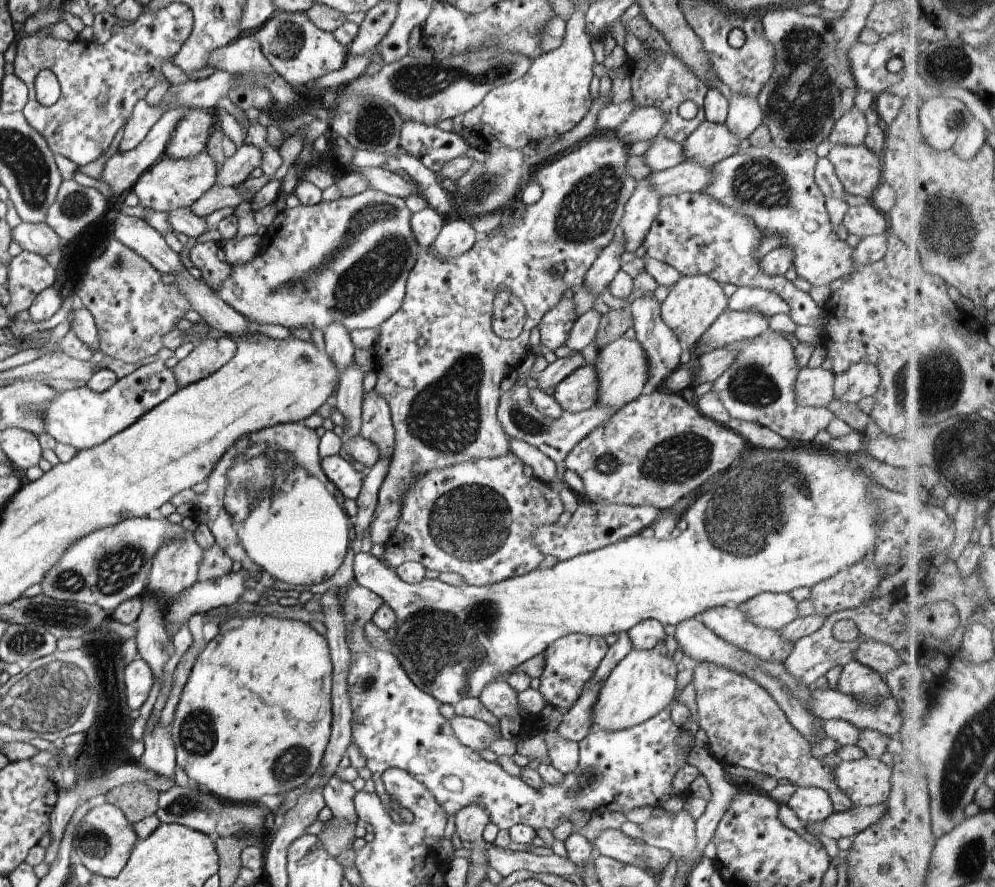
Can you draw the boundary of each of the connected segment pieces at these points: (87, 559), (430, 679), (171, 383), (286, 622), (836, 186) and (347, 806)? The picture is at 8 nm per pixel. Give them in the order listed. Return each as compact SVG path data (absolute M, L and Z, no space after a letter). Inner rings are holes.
M146 516L132 517L119 522L117 525L94 531L77 540L49 571L45 580L41 582L43 593L56 600L100 604L100 608L104 608L104 610L116 608L121 602L140 597L146 593L154 555L162 547L165 547L172 538L176 539L182 530L185 529L181 525L170 523L166 518L152 519Z
M759 447L752 454L739 459L732 464L728 470L708 488L704 488L698 498L688 507L682 518L687 521L686 530L676 538L668 538L666 540L658 540L655 536L647 538L640 533L637 535L623 538L614 544L607 547L579 554L574 558L558 562L552 568L536 569L528 574L514 577L502 582L497 582L493 585L485 587L477 587L476 585L450 585L442 579L429 579L424 577L420 582L407 583L403 581L395 572L394 568L386 565L383 559L374 557L371 553L356 551L353 558L353 573L356 584L367 588L369 591L374 591L378 596L383 598L383 602L391 606L398 616L395 626L386 632L386 635L391 640L392 653L394 653L402 666L405 668L408 676L414 681L420 690L431 694L441 703L450 703L455 705L459 700L466 697L478 697L481 690L486 685L496 681L504 681L504 676L508 675L522 662L526 662L532 656L540 654L546 647L554 642L557 638L563 637L570 633L594 634L594 636L610 636L610 634L618 634L618 632L627 632L635 624L646 619L659 620L664 626L674 624L690 617L696 617L704 609L717 606L739 606L747 600L754 598L760 593L789 593L794 588L811 588L817 582L826 580L834 576L839 570L845 569L859 561L867 554L875 555L879 551L879 543L876 533L880 530L880 524L884 524L883 520L876 523L876 508L874 508L874 500L870 498L869 488L872 486L872 479L864 471L858 471L850 465L847 465L840 459L836 459L828 452L823 452L819 448L808 452L806 448L792 448L781 451L766 450ZM478 623L483 624L483 628L478 627Z
M158 359L129 375L120 375L108 390L101 393L90 390L88 386L57 392L45 411L45 432L58 443L73 446L76 450L89 449L134 424L178 389L174 369Z
M260 612L247 617L230 617L219 624L218 634L206 643L192 667L188 680L183 687L175 715L170 724L170 732L175 744L177 764L187 773L189 778L196 780L199 788L214 793L223 801L231 803L258 803L264 794L276 794L292 790L303 785L319 768L329 738L333 719L331 703L331 686L333 685L332 661L330 649L324 636L320 635L310 623L294 619L281 619Z
M828 157L818 158L815 166L815 181L826 198L840 198L840 200L847 202L850 207L870 204L870 199L864 196L854 196L854 194L849 195L844 190L838 175L835 173L834 165Z
M332 775L323 786L321 793L325 800L325 806L330 808L334 817L353 823L358 822L355 804L353 803L357 791L351 782L346 782L338 775Z

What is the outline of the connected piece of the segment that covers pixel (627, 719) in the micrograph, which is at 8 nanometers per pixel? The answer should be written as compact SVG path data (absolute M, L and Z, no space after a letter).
M660 647L654 649L632 649L610 673L610 676L602 682L597 699L591 710L591 721L594 730L602 730L607 733L632 728L646 722L655 714L658 714L668 704L674 702L678 696L676 689L676 664L672 658L666 656Z

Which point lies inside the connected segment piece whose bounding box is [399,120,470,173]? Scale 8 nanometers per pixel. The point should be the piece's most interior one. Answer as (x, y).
(434, 147)

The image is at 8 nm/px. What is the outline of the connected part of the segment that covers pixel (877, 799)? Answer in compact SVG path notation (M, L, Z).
M864 755L855 761L839 760L834 781L853 806L886 803L891 792L891 764L888 758Z

